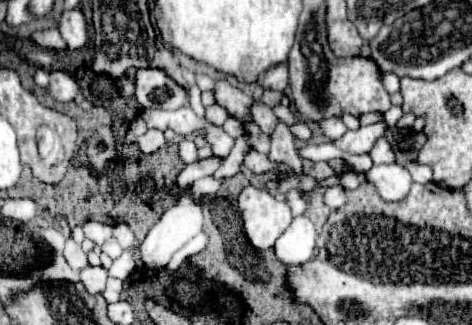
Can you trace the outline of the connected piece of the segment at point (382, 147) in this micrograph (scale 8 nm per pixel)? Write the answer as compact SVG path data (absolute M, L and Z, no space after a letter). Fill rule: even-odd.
M380 141L372 147L370 151L370 157L374 161L374 165L380 165L380 163L392 163L394 161L394 153L390 153L390 145L386 141Z

